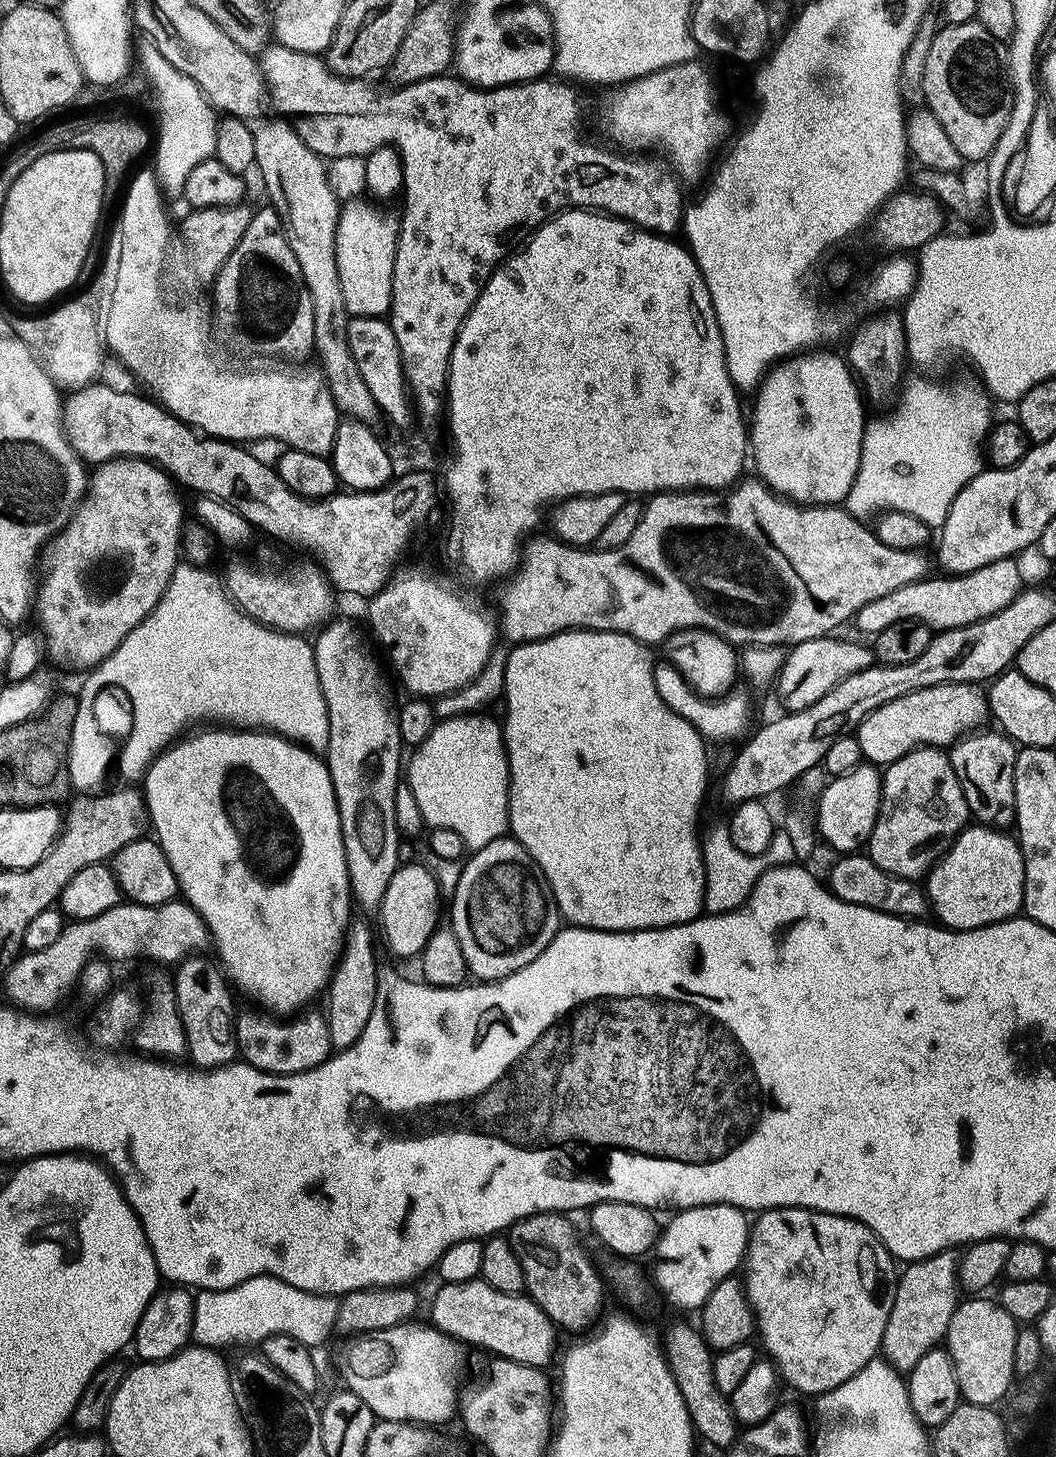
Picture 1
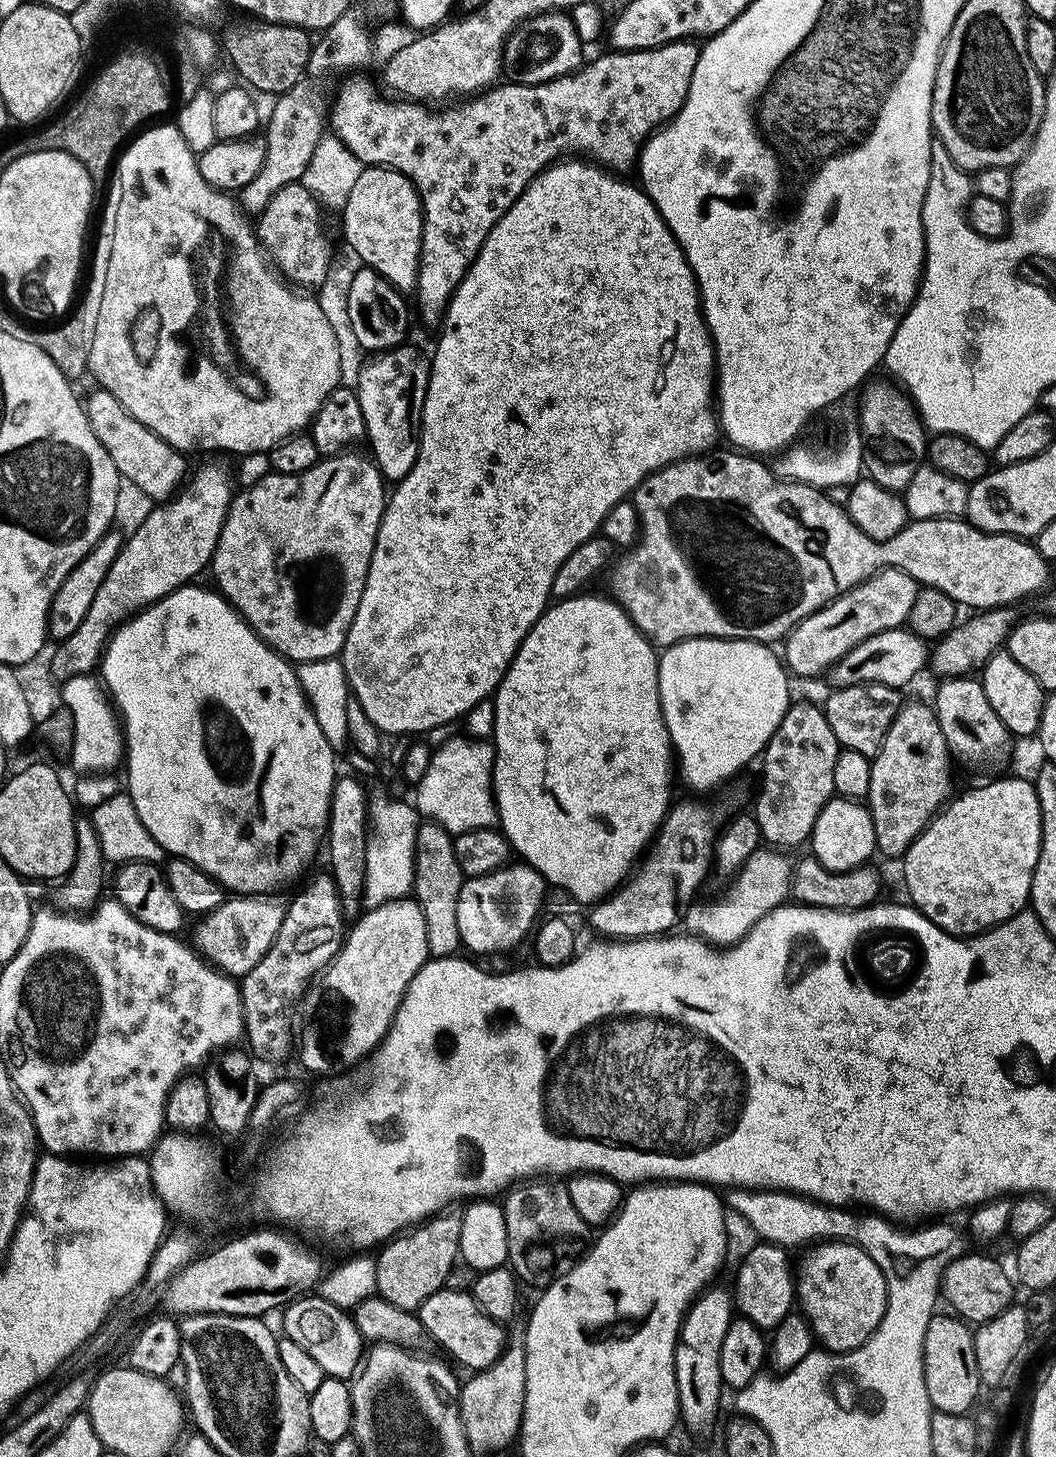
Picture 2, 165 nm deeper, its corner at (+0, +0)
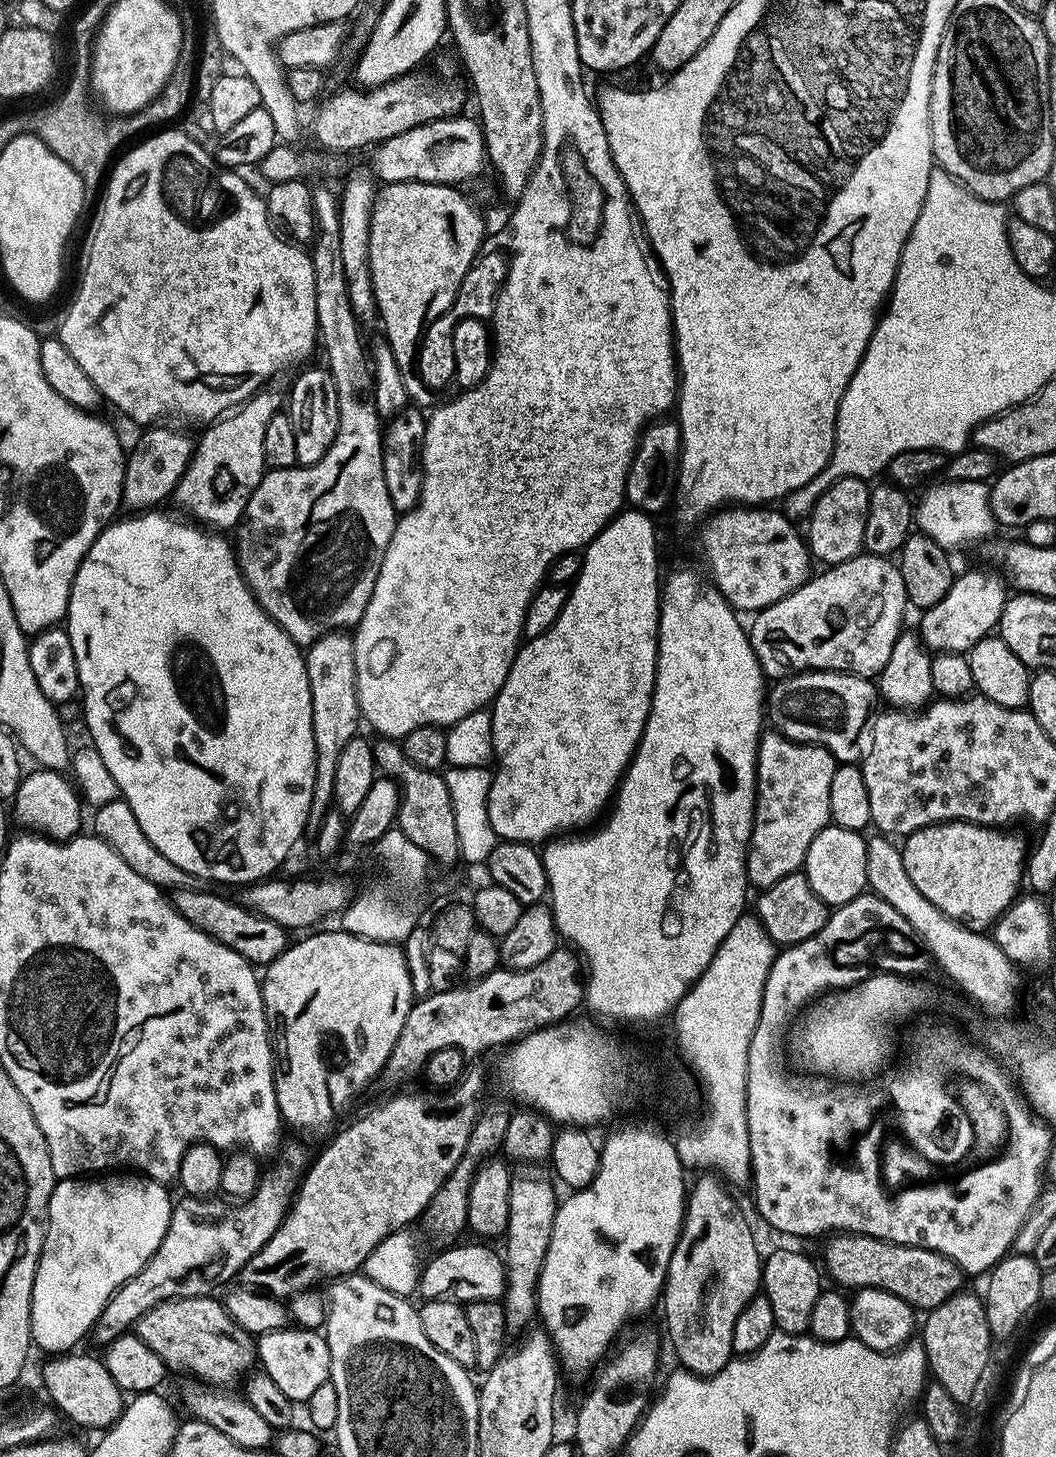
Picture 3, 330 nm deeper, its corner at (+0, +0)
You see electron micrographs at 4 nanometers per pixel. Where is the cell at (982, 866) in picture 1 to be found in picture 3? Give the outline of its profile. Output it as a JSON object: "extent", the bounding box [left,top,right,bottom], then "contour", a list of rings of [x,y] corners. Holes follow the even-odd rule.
{"extent":[902,820,1026,932],"contour":[[[965,820],[931,824],[903,837],[902,851],[910,882],[914,882],[942,914],[975,932],[984,932],[995,925],[1017,899],[1026,876],[1023,838],[1000,826],[971,824]]]}

